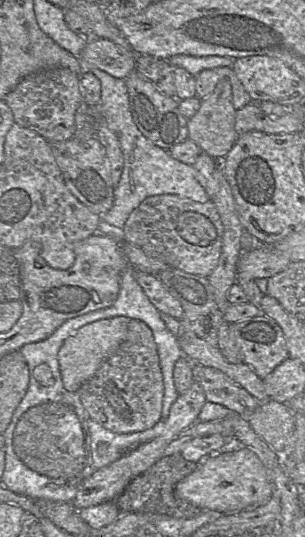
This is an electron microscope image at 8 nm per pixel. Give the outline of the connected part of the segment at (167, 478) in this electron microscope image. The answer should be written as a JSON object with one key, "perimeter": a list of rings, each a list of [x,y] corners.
{"perimeter":[[[179,453],[162,457],[148,470],[135,477],[114,502],[121,513],[153,513],[179,519],[194,518],[203,510],[179,498],[175,494],[175,486],[191,474],[197,465],[195,462],[185,460]]]}

